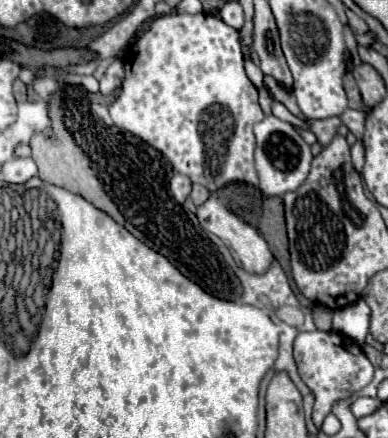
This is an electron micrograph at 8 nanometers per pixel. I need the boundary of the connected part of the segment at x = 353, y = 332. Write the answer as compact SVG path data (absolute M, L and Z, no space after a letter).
M365 300L347 304L347 308L337 308L333 314L333 332L349 336L357 344L363 344L369 332L369 314L371 310Z

